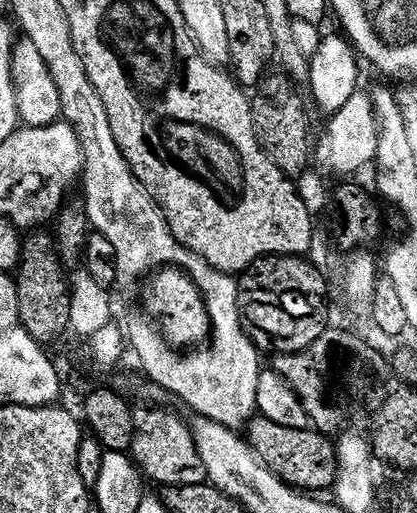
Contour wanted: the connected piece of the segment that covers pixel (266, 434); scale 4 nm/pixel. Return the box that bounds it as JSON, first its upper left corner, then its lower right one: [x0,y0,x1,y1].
[246,416,337,492]

